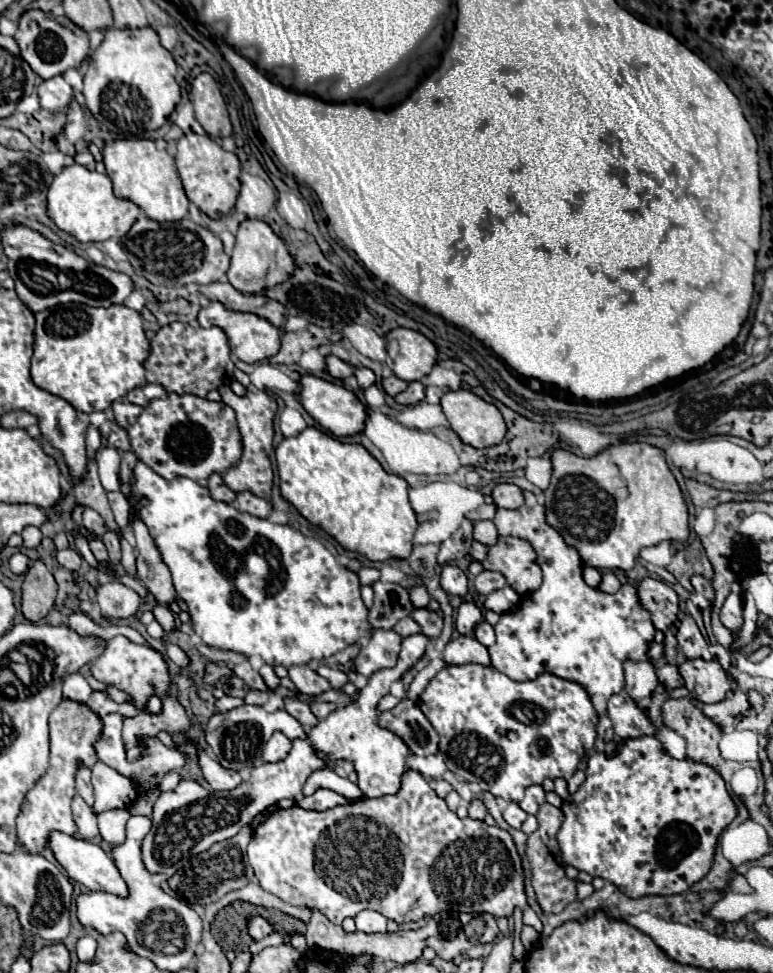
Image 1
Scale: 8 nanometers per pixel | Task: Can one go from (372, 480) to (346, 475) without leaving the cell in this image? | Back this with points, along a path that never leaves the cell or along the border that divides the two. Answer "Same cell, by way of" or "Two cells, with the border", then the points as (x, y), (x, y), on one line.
Same cell, by way of (371, 481)

